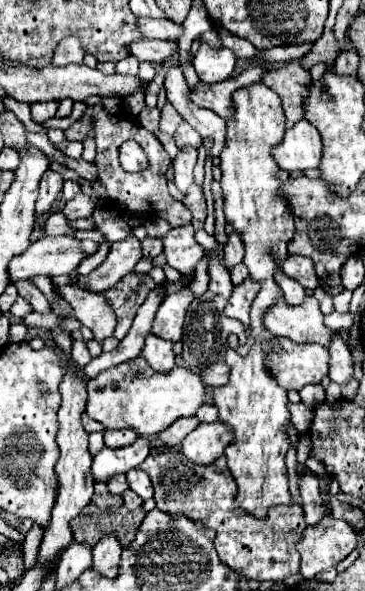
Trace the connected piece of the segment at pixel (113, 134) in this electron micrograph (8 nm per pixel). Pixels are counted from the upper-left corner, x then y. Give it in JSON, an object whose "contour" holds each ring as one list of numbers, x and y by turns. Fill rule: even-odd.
{"contour":[[94,105,94,107,86,107,84,115,64,131,68,141,84,141,88,137,88,121,92,121,92,129,94,129,94,141,96,141,96,159,94,165,98,169,98,183,106,189,106,195,110,201,114,201,122,211,126,213,134,213,134,215,144,215,144,217,162,217,170,223,170,227,182,227,188,225,192,219,192,213,188,211,188,207,182,201,176,201,170,197,168,193,168,185,166,185,166,171,172,165,170,155,164,151,164,147,160,145,160,141,146,131,144,127,136,125,130,119,122,119,116,117,112,113,108,113,104,109,104,105],[134,139,148,157,148,167,138,171,138,173,128,173,120,167,118,163,118,149,124,141]]}

